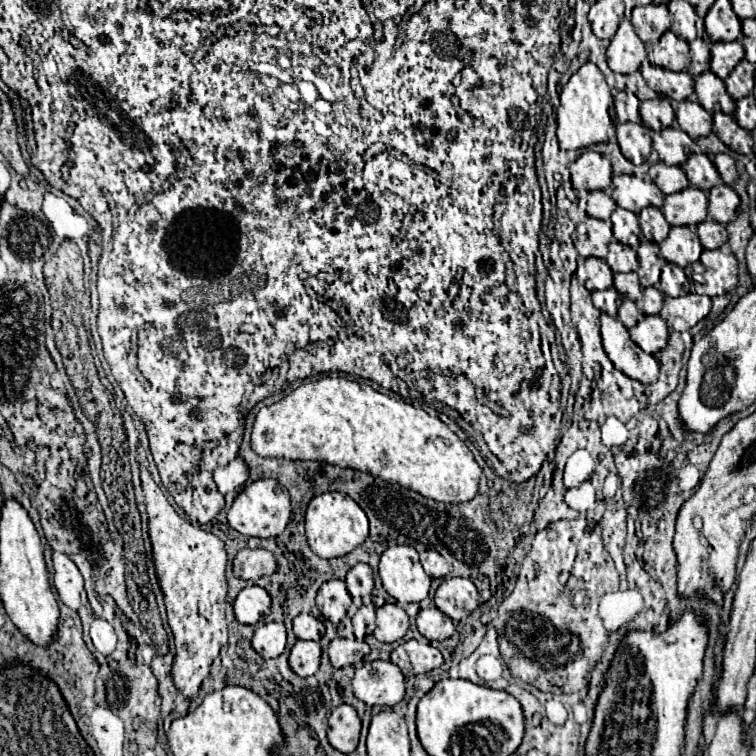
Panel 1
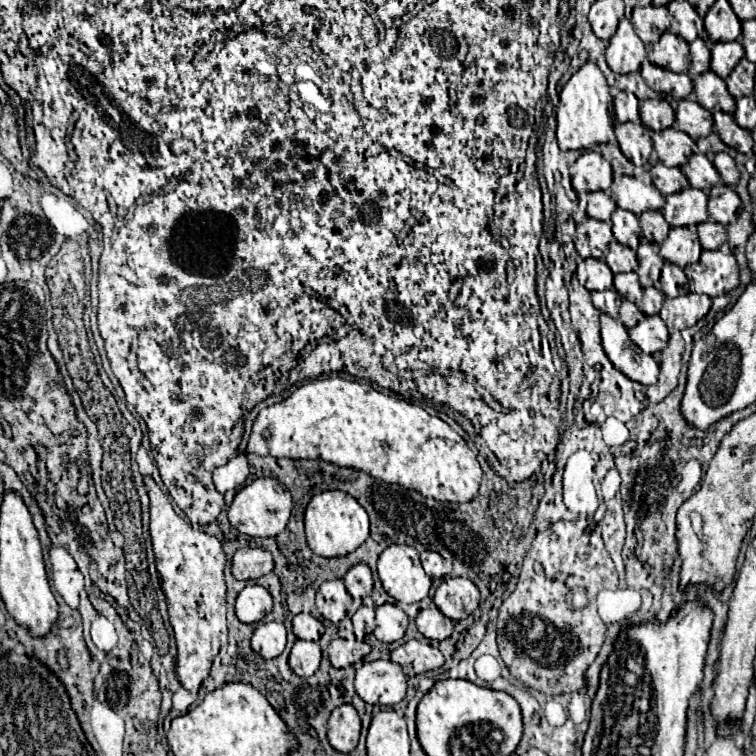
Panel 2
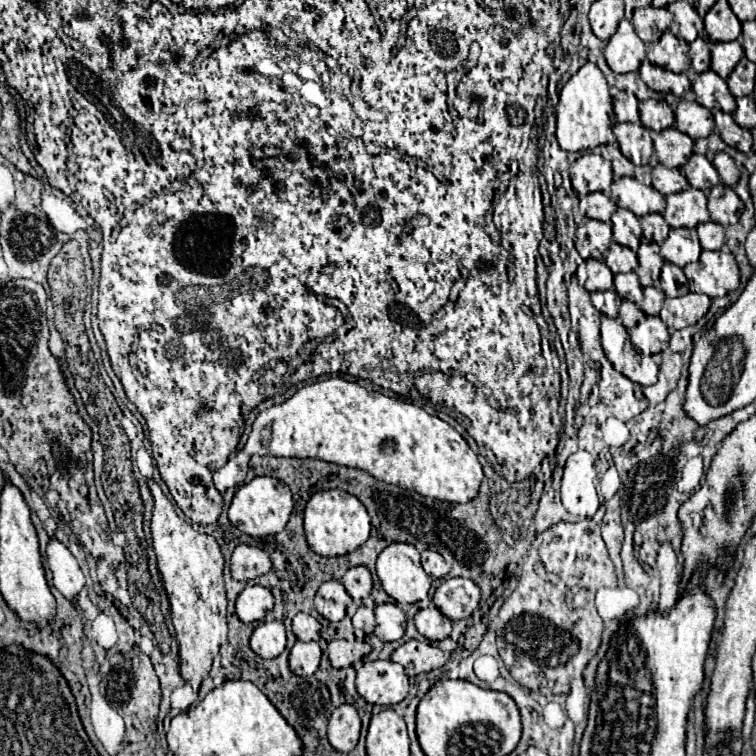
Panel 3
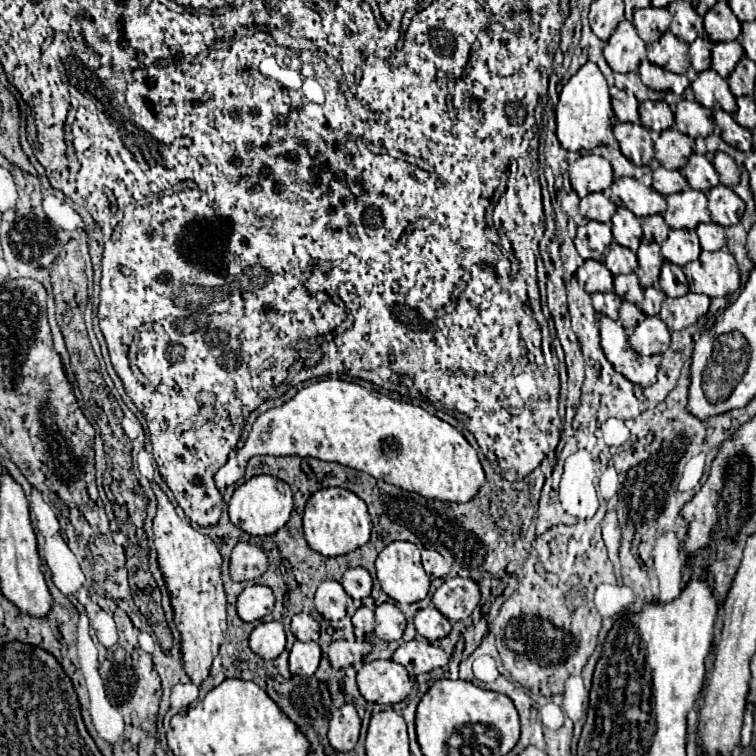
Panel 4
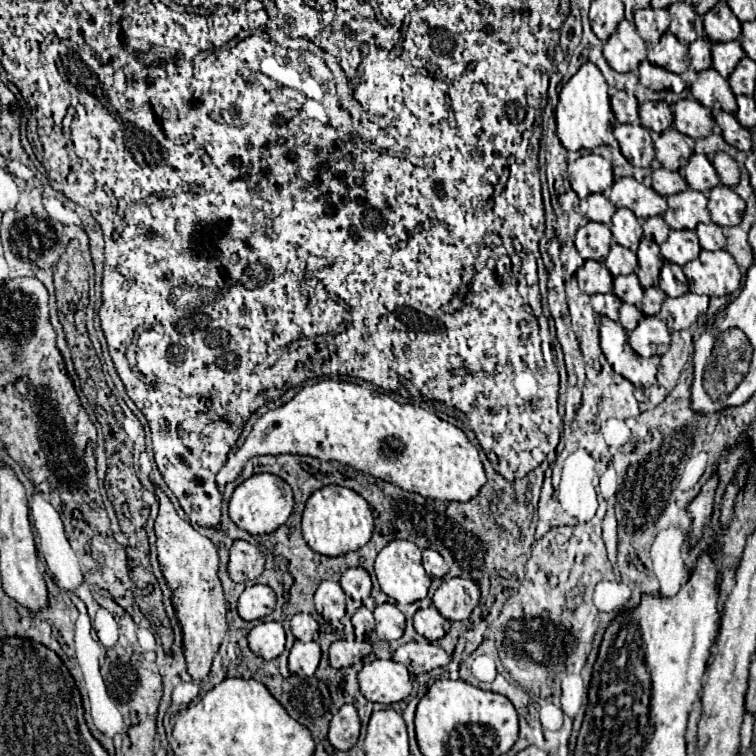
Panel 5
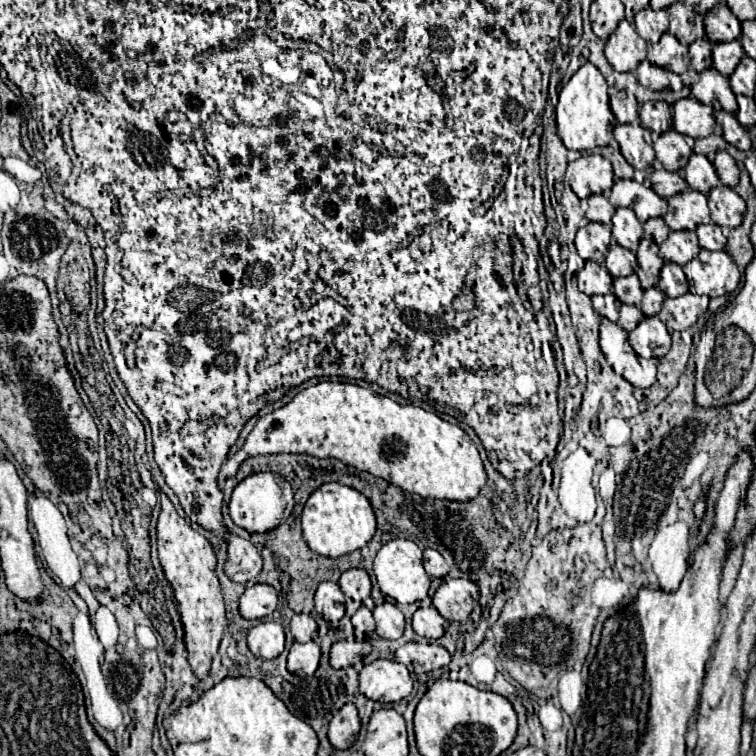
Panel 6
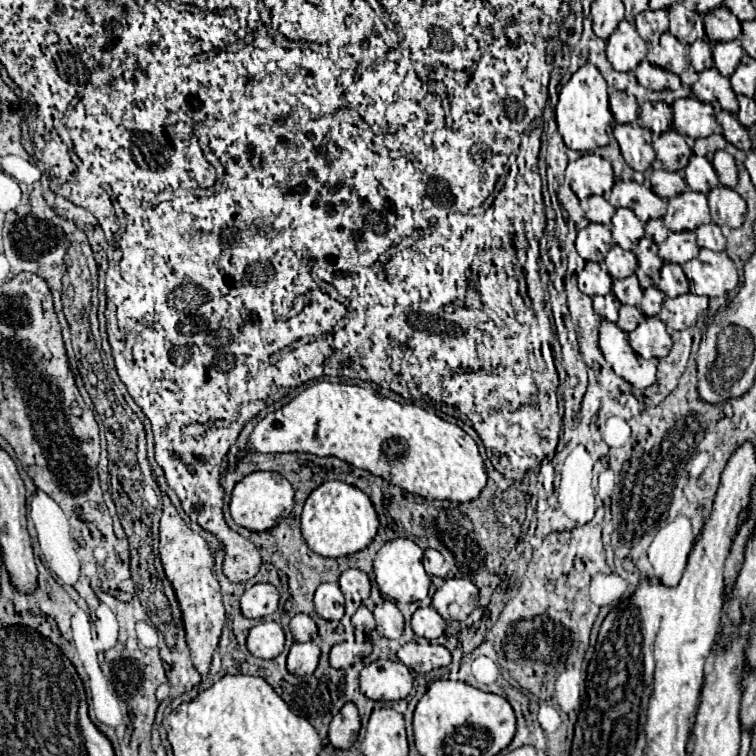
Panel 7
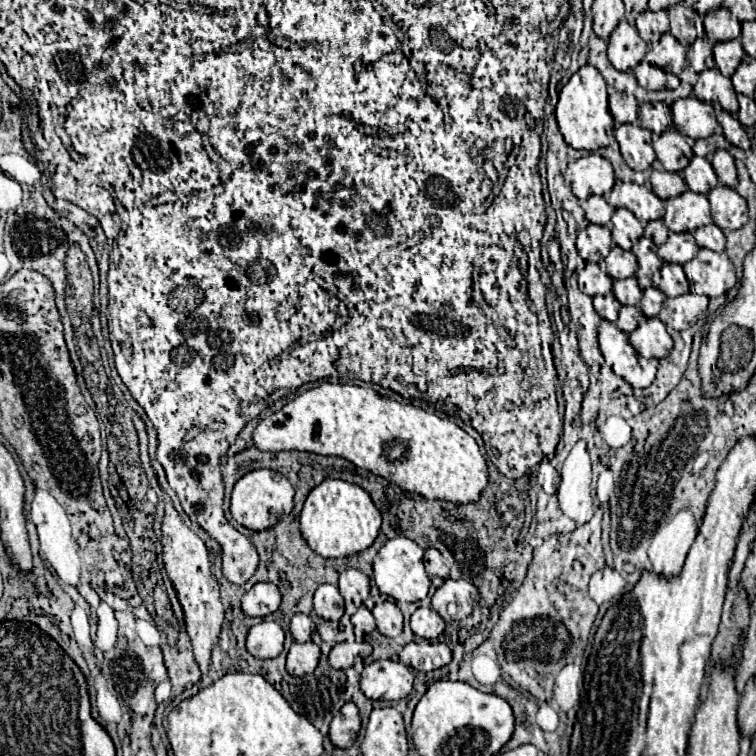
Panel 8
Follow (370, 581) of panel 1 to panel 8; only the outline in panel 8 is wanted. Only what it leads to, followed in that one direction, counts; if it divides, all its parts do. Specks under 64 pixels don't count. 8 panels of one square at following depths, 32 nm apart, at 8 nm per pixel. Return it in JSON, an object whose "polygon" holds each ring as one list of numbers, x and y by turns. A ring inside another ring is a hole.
{"polygon":[[348,568,348,570,344,570,340,574,338,590,340,590,340,594,342,594,344,602,346,602,344,614,352,616,362,605,362,602,368,598,370,580,368,580,368,576,364,572]]}

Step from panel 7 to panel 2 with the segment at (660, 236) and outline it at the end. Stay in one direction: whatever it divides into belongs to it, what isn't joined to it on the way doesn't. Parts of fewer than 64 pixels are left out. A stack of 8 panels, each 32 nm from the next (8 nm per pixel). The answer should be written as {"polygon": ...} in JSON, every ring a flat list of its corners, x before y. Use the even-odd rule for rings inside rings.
{"polygon":[[644,212,640,216,640,226,642,226,644,238,652,240,656,244,660,244,668,236,668,230,670,230,662,212]]}

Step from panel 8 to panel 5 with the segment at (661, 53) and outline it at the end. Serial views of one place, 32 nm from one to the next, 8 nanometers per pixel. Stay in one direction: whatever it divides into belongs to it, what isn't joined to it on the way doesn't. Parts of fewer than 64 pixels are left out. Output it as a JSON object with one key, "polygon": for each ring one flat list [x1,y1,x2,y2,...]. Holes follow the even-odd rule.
{"polygon":[[666,32,658,44,652,44,648,50,648,60,656,66,662,66,670,72,682,74,690,66,688,46,682,44,674,34]]}

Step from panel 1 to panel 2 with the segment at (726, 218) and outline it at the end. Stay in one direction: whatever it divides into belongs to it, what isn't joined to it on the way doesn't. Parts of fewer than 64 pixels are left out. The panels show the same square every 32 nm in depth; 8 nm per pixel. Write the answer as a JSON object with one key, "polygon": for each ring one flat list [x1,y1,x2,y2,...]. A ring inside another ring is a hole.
{"polygon":[[718,184,710,190,710,196,708,196,708,212,710,212,710,218,714,222,720,222,724,226,728,224,734,224,736,218,738,218,738,208,740,208,740,198,738,194,726,186,726,184]]}

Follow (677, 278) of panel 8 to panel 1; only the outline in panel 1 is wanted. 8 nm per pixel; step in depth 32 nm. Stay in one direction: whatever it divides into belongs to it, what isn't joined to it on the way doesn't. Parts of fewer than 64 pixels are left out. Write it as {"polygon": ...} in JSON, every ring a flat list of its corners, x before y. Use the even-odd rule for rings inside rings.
{"polygon":[[670,262,662,268,659,286,666,296,672,298,684,296,690,292,690,282,688,282,684,270]]}

